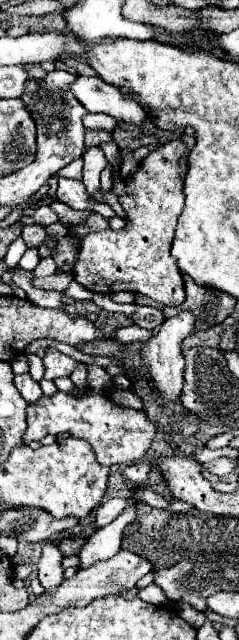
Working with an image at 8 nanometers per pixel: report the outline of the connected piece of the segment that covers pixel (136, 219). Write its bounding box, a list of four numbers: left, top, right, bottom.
[76,139,186,305]

